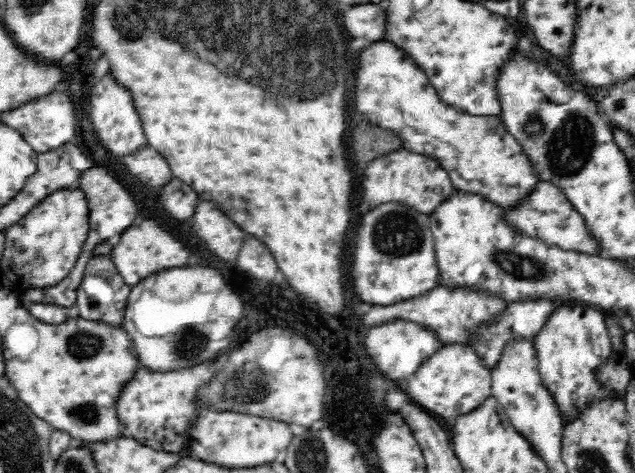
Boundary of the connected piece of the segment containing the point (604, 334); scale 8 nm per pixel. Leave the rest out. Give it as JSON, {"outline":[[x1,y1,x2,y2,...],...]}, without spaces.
{"outline":[[583,304,558,305,546,325,535,335,537,369,559,411,562,428,576,421,586,407,602,400,614,400,619,393,604,384,597,375,612,357,606,313]]}

